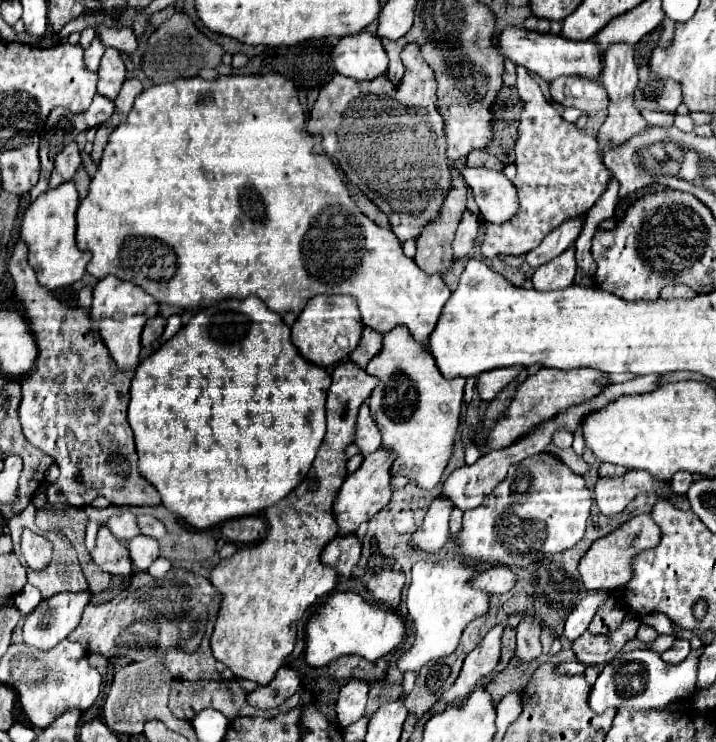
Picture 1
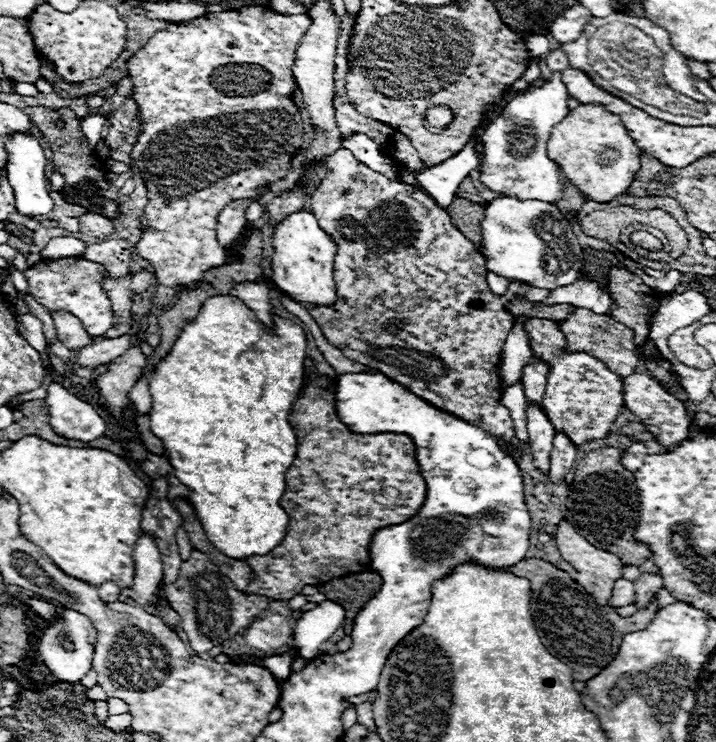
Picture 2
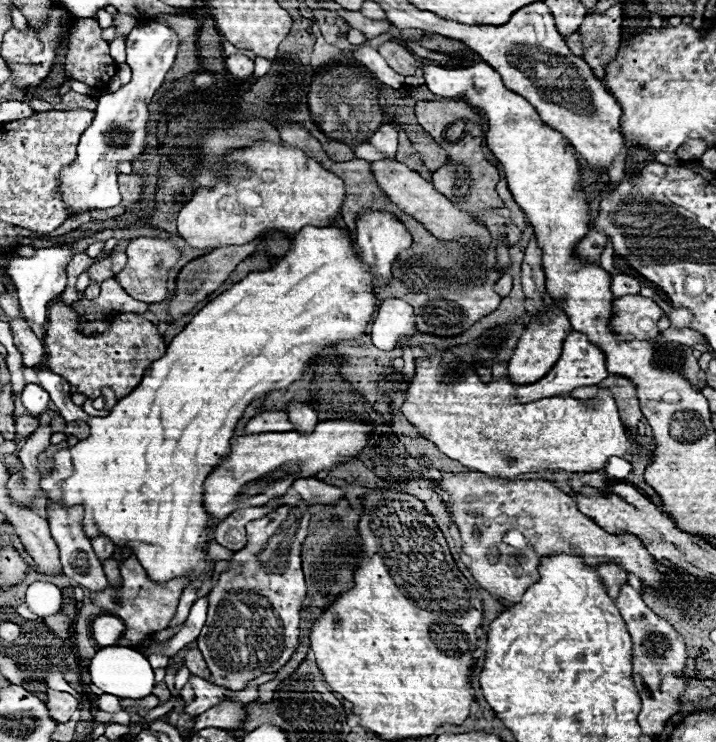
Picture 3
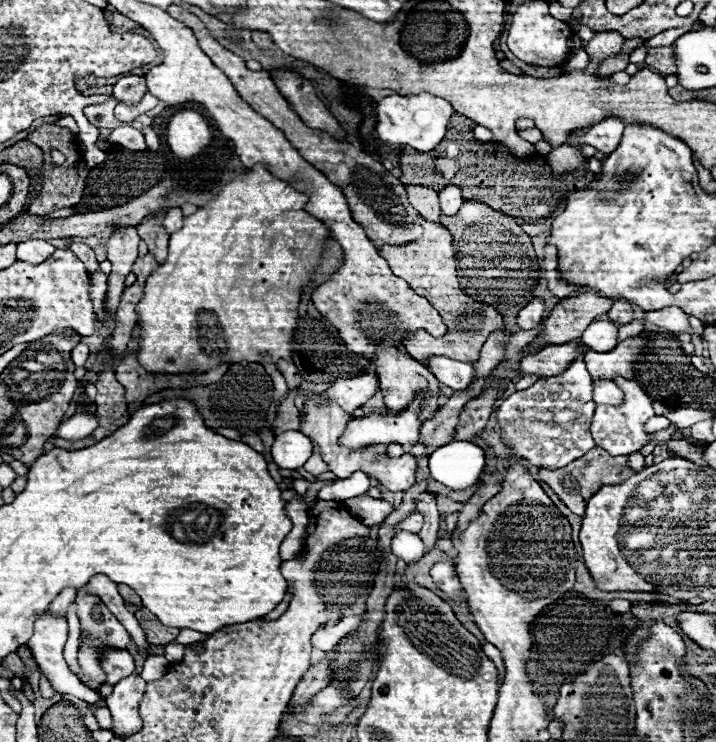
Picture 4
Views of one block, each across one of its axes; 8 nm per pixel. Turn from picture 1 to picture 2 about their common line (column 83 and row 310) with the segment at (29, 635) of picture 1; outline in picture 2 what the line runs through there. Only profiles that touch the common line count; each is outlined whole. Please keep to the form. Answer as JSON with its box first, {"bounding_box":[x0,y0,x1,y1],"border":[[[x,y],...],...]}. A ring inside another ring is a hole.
{"bounding_box":[546,274,614,314],"border":[[[580,274],[580,280],[576,280],[576,284],[570,284],[568,288],[556,288],[556,292],[550,294],[546,304],[572,304],[588,308],[596,314],[610,314],[614,302],[610,292],[602,288],[600,282]]]}

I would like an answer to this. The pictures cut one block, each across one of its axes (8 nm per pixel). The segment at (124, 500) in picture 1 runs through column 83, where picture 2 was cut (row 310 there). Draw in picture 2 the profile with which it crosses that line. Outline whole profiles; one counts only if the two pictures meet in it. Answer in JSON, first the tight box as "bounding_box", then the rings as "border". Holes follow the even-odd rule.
{"bounding_box":[306,148,516,442],"border":[[[340,148],[334,154],[330,154],[324,160],[324,168],[326,168],[326,174],[320,180],[318,188],[310,196],[310,210],[318,218],[320,228],[330,232],[332,240],[336,240],[336,246],[338,246],[338,250],[336,250],[336,270],[334,270],[334,284],[336,284],[336,294],[338,296],[336,296],[334,306],[310,306],[310,304],[306,306],[306,310],[312,314],[312,318],[320,326],[322,334],[328,338],[328,342],[332,342],[336,348],[340,348],[346,358],[380,370],[382,374],[386,374],[394,382],[406,386],[410,392],[414,392],[422,400],[434,404],[438,410],[454,414],[456,418],[462,418],[468,424],[474,424],[474,426],[478,426],[478,428],[482,428],[482,430],[486,430],[486,432],[490,432],[490,434],[494,434],[494,436],[498,436],[506,442],[512,442],[514,422],[510,418],[510,412],[500,402],[504,386],[498,388],[500,378],[494,372],[494,368],[500,360],[502,346],[504,346],[508,334],[512,332],[512,326],[514,326],[516,318],[504,308],[508,304],[508,298],[498,296],[490,290],[490,286],[486,282],[486,268],[482,266],[482,264],[486,264],[486,260],[482,260],[482,254],[474,248],[474,244],[468,238],[464,238],[464,234],[452,224],[450,216],[434,202],[434,198],[430,198],[428,194],[424,194],[422,190],[418,190],[410,184],[388,180],[386,176],[370,170],[366,164],[358,162],[350,150]]]}

